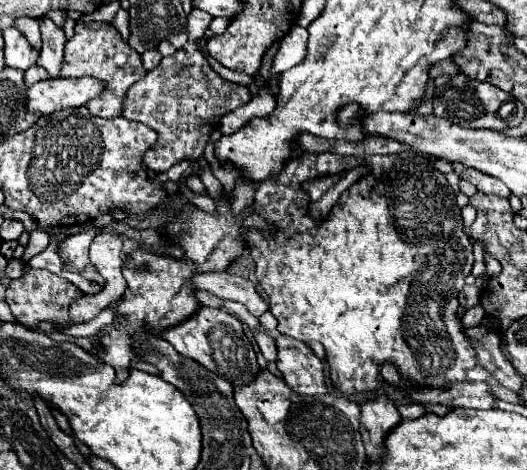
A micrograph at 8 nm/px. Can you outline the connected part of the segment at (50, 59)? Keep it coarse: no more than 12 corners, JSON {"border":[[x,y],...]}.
{"border":[[42,18],[38,64],[58,78],[66,44],[64,30]]}

